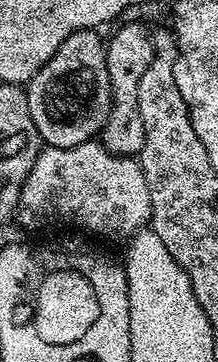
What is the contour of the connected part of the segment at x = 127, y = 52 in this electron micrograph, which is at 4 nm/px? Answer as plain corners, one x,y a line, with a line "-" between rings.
144,23
124,24
112,29
113,37
108,37
105,53
107,54
107,74
111,78
111,98
113,99
113,109
109,111
109,117
104,128
99,133
100,143
105,145
108,152
113,152
117,156
140,157
145,141
145,127
143,126
143,114
139,114
139,82
143,74
147,74
147,66
151,66
153,61
153,42
150,29
144,28

